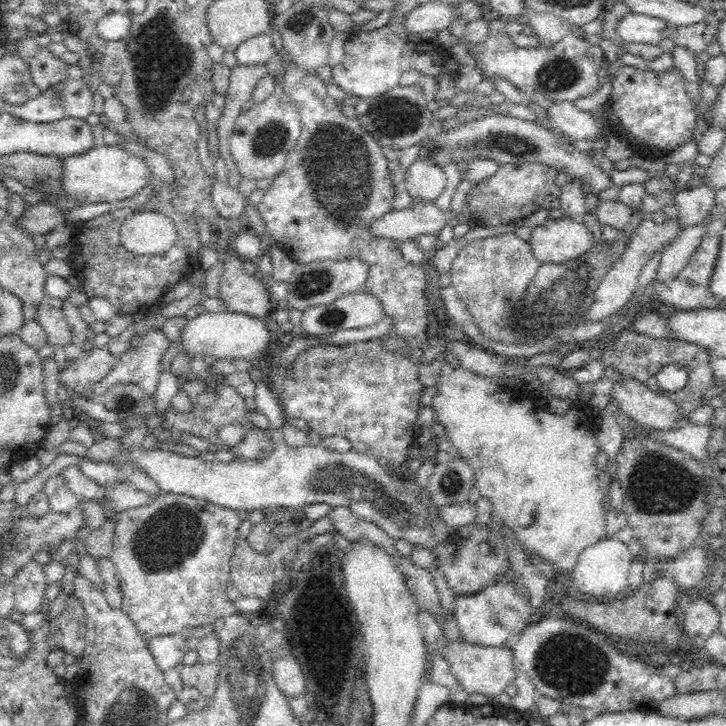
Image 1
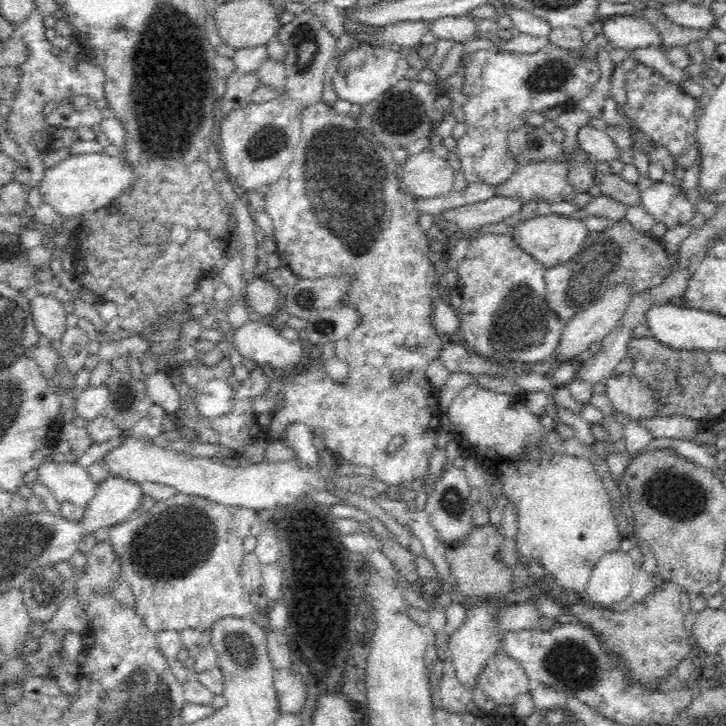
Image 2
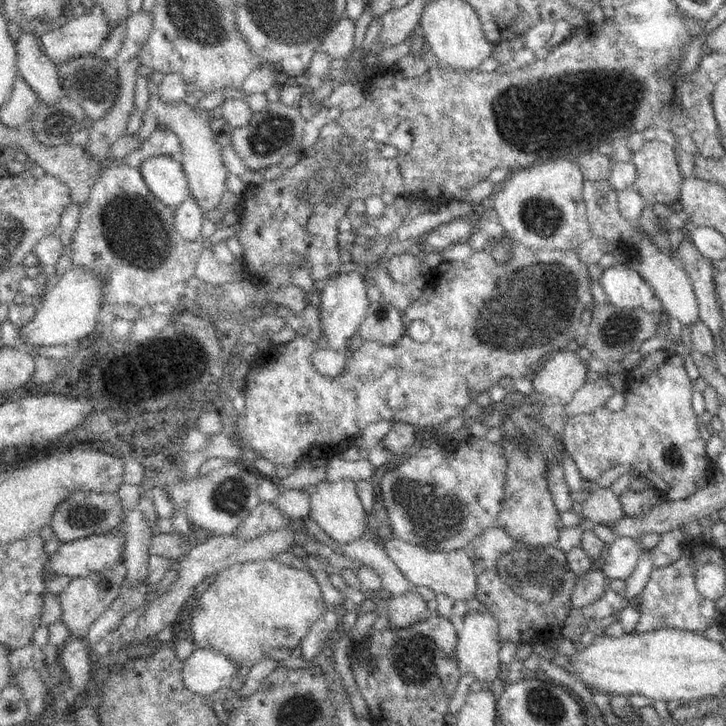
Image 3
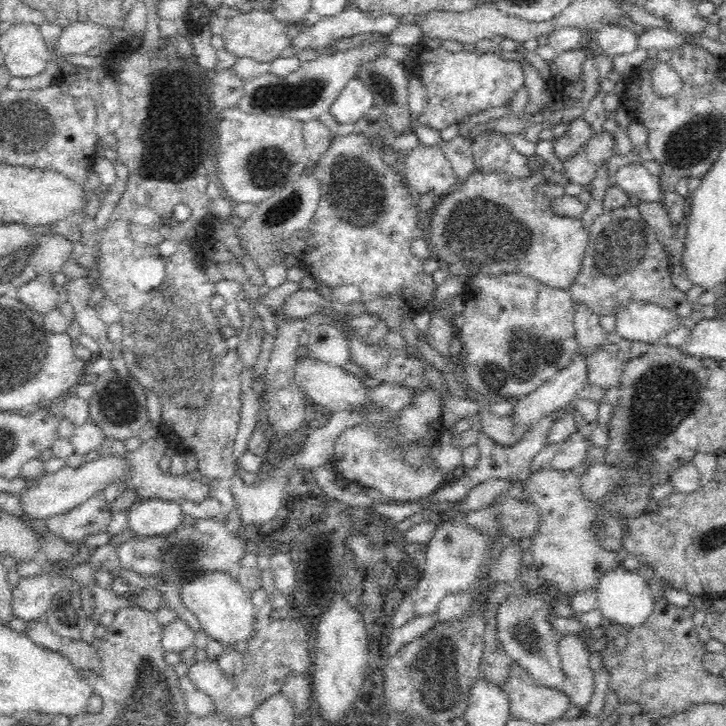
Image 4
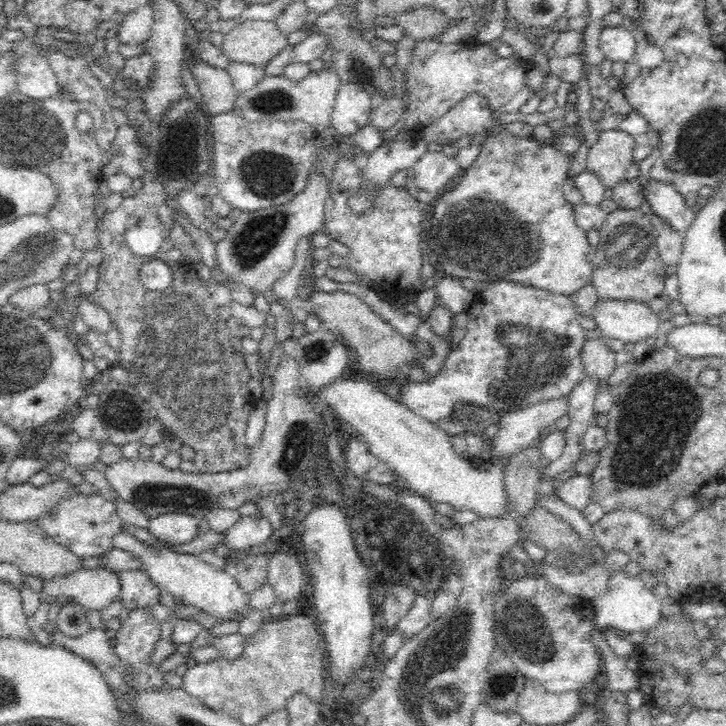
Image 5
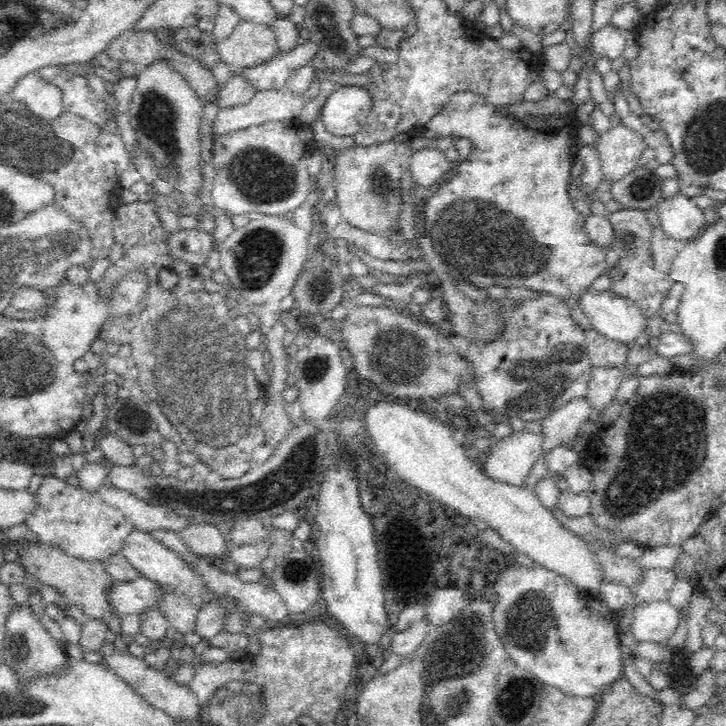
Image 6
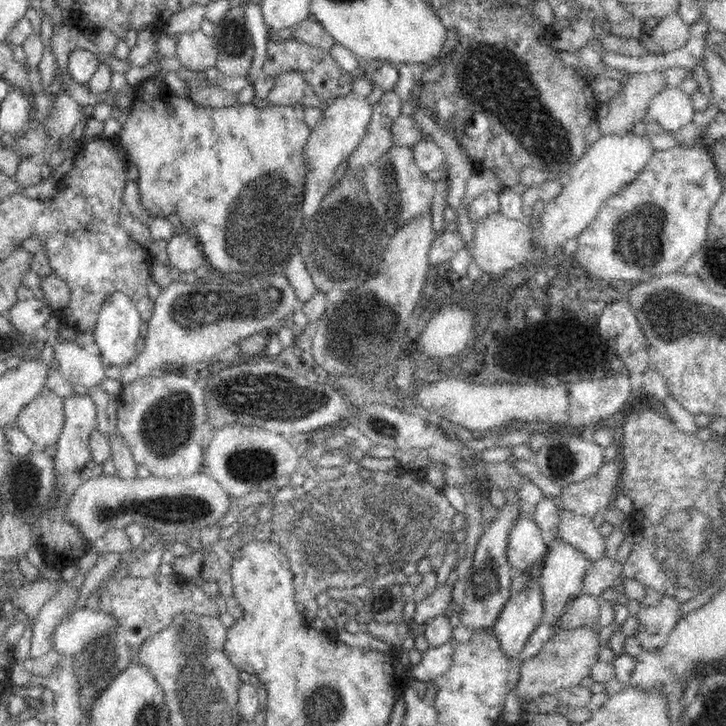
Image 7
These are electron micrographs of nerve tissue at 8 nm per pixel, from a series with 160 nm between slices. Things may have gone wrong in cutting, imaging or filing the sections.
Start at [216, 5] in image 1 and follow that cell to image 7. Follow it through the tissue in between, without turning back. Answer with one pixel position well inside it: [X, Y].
[41, 418]

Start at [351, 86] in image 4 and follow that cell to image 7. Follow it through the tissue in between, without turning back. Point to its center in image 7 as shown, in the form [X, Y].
[117, 330]

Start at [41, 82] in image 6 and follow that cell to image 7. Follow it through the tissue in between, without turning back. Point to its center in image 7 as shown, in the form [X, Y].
[76, 631]

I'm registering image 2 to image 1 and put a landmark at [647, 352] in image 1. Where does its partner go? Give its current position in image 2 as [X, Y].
[647, 352]

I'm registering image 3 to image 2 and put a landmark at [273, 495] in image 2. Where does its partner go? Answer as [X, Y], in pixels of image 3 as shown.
[212, 310]

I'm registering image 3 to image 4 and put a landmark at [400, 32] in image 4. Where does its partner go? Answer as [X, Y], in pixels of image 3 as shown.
[693, 314]

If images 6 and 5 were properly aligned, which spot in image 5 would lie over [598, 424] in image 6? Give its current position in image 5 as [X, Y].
[590, 422]

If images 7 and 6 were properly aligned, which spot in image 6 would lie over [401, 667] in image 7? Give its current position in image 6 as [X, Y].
[76, 447]

